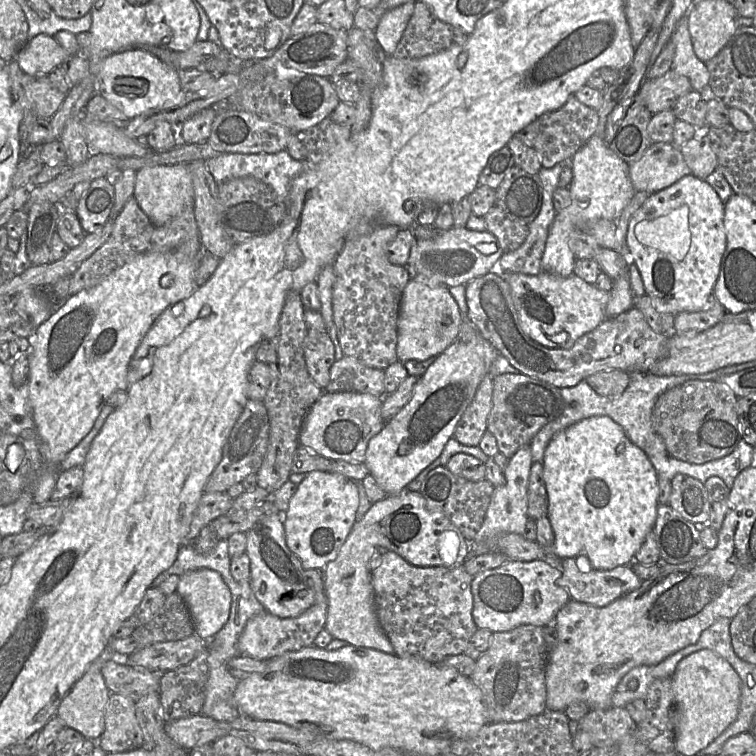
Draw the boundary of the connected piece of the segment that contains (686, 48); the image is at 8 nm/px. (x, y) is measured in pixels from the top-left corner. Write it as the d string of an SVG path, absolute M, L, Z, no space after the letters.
M688 14L677 22L669 41L675 45L675 54L670 69L686 76L692 90L699 92L702 96L711 96L710 74L706 63L700 60L694 51L689 32Z

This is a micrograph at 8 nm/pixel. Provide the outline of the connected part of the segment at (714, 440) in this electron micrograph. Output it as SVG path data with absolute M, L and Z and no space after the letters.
M689 380L661 394L652 411L655 432L676 459L703 464L729 455L742 439L737 415L737 396L719 381Z

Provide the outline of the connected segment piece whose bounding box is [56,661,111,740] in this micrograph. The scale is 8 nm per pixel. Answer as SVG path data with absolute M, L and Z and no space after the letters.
M94 661L89 665L56 712L65 727L77 730L89 740L99 739L104 731L105 710L111 694L101 672L102 665Z

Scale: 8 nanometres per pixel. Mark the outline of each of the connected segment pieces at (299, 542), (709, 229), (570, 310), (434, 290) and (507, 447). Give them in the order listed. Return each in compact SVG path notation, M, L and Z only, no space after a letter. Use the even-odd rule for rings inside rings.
M315 470L307 473L291 498L287 511L282 514L287 546L300 559L304 568L323 570L329 562L337 558L356 522L358 507L356 481L331 471Z
M688 174L672 185L650 194L645 202L632 215L625 237L625 252L629 262L637 265L644 283L645 293L651 298L654 308L661 313L676 315L680 312L698 312L705 308L709 296L713 294L714 287L720 274L723 254L727 246L727 237L724 228L724 202L720 199L713 187L704 179ZM686 203L689 207L689 228L691 231L690 248L682 260L677 260L655 248L645 246L639 242L635 234L636 225L644 220L670 213L673 209Z
M546 271L537 275L501 273L510 286L521 329L547 348L570 348L577 339L592 331L606 318L609 291L598 289L575 274L562 277Z
M410 278L400 299L396 347L398 361L423 361L440 355L458 338L463 319L464 315L448 287L439 282Z
M504 373L492 378L492 405L487 419L487 430L495 437L500 453L510 459L548 423L563 412L565 402L559 388L522 373Z

